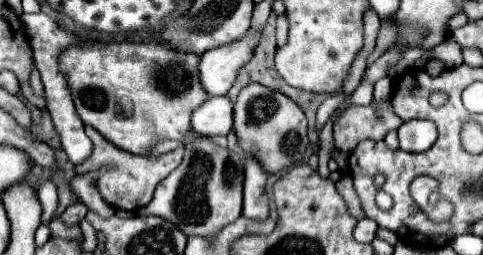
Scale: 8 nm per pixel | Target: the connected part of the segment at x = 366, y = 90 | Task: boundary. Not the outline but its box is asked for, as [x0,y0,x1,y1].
[340,76,374,110]

